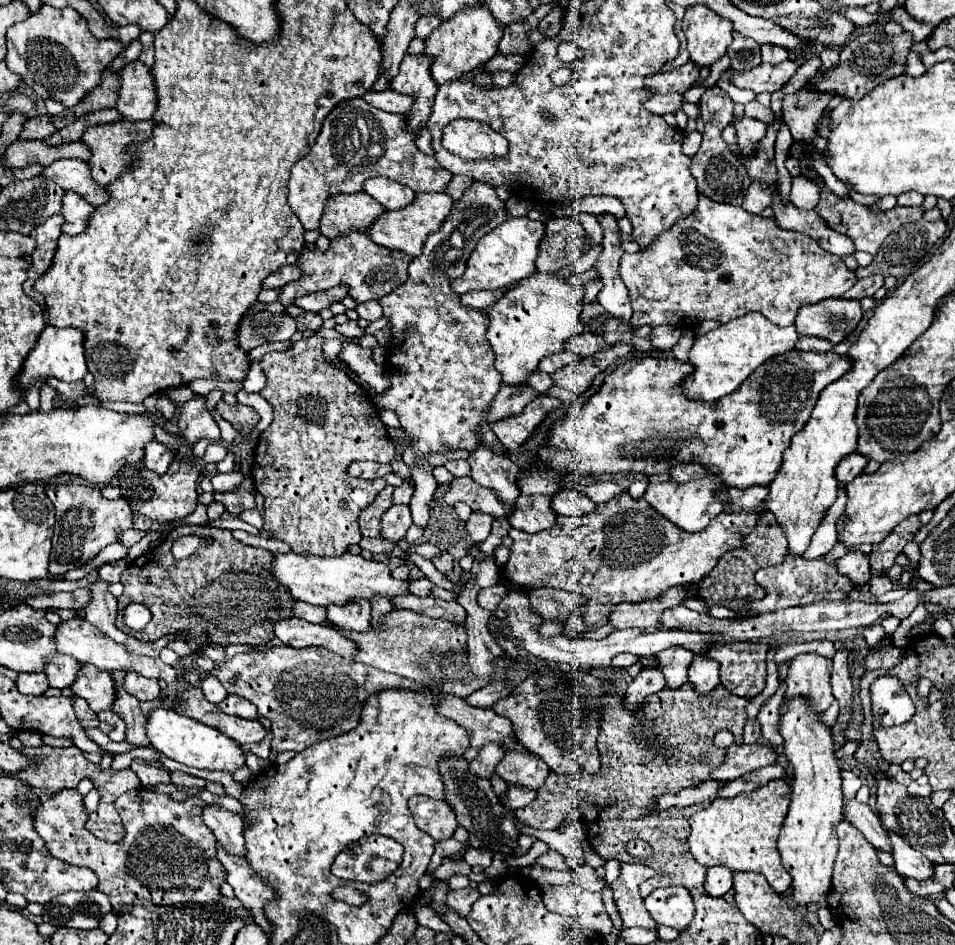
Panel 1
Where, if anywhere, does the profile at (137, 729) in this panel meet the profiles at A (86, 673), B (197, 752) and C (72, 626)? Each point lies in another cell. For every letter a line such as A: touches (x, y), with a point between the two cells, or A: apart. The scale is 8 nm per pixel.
A: touches (116, 691)
B: touches (146, 732)
C: touches (119, 670)

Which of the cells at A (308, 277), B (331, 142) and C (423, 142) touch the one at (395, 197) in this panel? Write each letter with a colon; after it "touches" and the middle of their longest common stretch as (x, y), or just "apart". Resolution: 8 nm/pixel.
A: apart
B: touches (391, 180)
C: apart

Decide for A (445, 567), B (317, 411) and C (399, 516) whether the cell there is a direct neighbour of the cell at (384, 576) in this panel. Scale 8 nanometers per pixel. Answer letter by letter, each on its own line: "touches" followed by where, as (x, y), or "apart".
A: apart
B: touches (317, 556)
C: apart

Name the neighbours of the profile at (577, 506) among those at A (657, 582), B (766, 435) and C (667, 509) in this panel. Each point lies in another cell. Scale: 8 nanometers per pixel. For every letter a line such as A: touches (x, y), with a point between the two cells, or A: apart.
A: touches (578, 515)
B: touches (551, 503)
C: apart

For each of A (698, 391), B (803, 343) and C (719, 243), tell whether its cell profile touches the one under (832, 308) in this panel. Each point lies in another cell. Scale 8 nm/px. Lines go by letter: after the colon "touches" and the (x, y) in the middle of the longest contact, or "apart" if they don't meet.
A: touches (796, 330)
B: touches (818, 337)
C: touches (814, 303)

